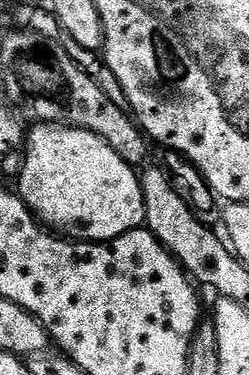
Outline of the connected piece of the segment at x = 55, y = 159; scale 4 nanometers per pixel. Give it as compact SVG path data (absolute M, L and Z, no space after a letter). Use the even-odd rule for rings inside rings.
M36 124L32 129L25 139L17 193L42 226L69 239L92 242L113 241L127 231L144 226L146 205L140 178L134 166L127 164L109 144L103 143L93 132L72 126Z

